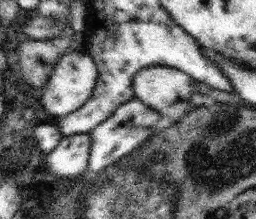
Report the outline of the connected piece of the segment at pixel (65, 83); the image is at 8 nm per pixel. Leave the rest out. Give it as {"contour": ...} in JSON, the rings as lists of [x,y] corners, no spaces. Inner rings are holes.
{"contour":[[[67,49],[59,61],[55,63],[47,83],[43,85],[43,95],[41,95],[41,107],[47,113],[47,121],[55,123],[59,119],[65,119],[67,115],[71,115],[73,111],[77,111],[91,95],[93,87],[97,83],[97,67],[93,63],[93,59],[83,53],[83,51],[75,51],[75,49]]]}

